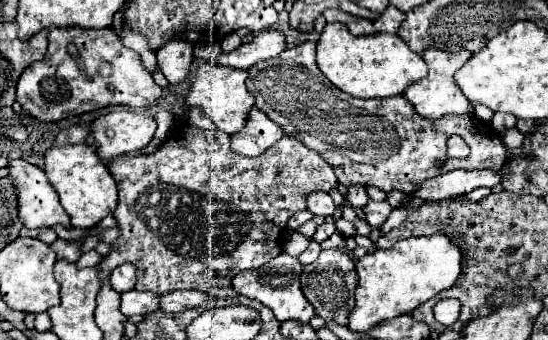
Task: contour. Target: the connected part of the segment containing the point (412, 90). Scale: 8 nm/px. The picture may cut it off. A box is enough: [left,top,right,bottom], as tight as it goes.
[404,49,474,119]

